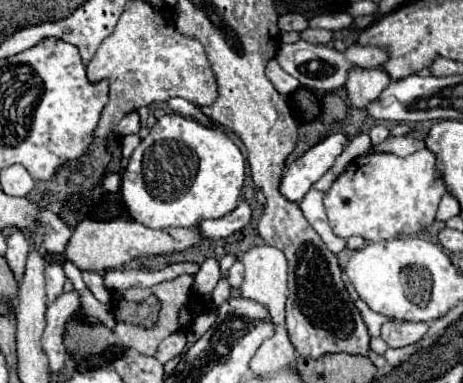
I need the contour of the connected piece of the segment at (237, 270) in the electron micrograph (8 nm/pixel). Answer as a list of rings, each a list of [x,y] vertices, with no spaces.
[[[236,262],[230,270],[228,270],[228,282],[238,288],[242,284],[242,276],[244,276],[244,266],[240,262]]]

